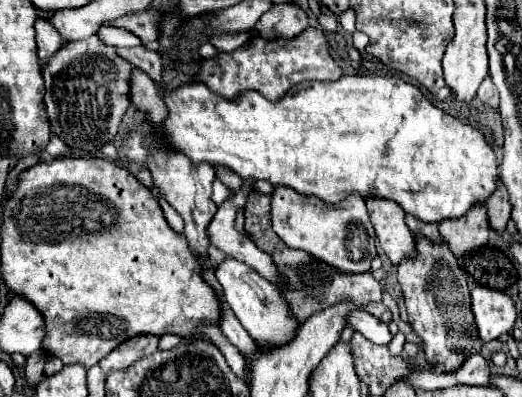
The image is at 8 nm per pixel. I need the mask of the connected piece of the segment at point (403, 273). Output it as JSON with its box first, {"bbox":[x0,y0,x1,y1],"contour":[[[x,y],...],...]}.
{"bbox":[398,235,482,373],"contour":[[[416,235],[416,249],[418,257],[414,261],[402,261],[398,265],[398,281],[404,293],[408,321],[412,331],[422,339],[428,365],[440,365],[446,373],[452,373],[464,365],[472,347],[476,347],[476,351],[482,347],[480,337],[476,337],[476,321],[470,307],[468,275],[446,243],[434,245]]]}

